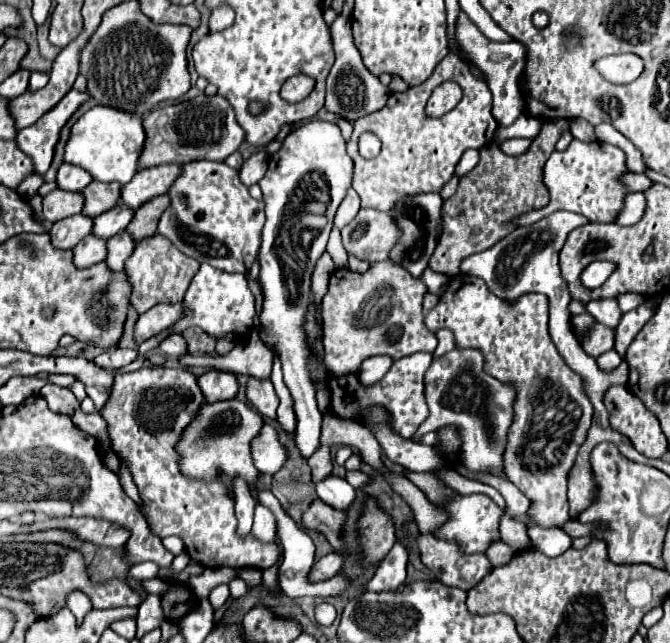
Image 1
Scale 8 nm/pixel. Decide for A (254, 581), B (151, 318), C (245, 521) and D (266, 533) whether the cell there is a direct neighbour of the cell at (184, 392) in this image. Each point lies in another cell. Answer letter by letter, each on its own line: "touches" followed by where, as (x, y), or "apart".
A: touches (251, 568)
B: apart
C: touches (236, 517)
D: touches (261, 539)

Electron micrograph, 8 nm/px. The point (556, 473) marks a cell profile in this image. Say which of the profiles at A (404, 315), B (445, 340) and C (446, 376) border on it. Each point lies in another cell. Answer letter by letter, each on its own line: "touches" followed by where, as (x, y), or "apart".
A: touches (426, 324)
B: touches (451, 333)
C: touches (500, 382)

